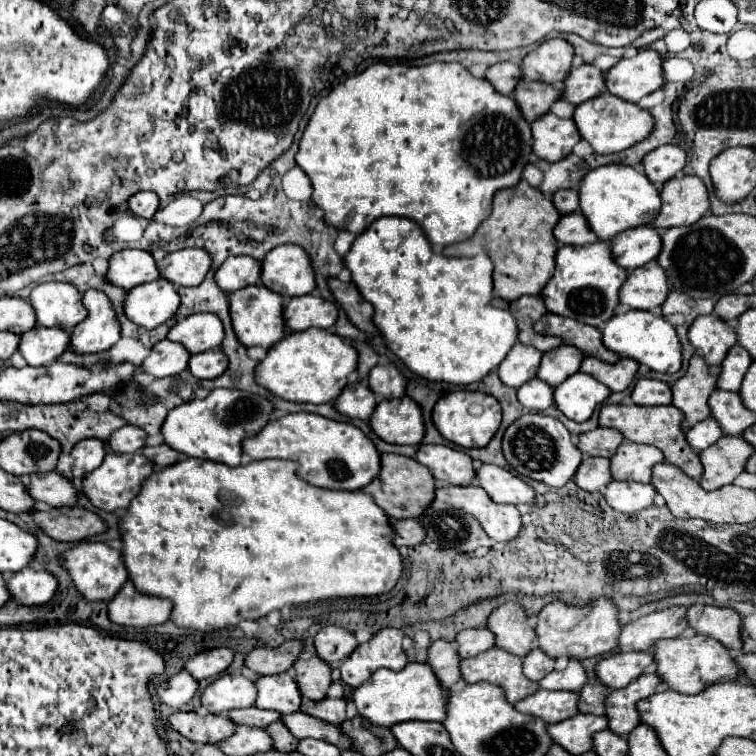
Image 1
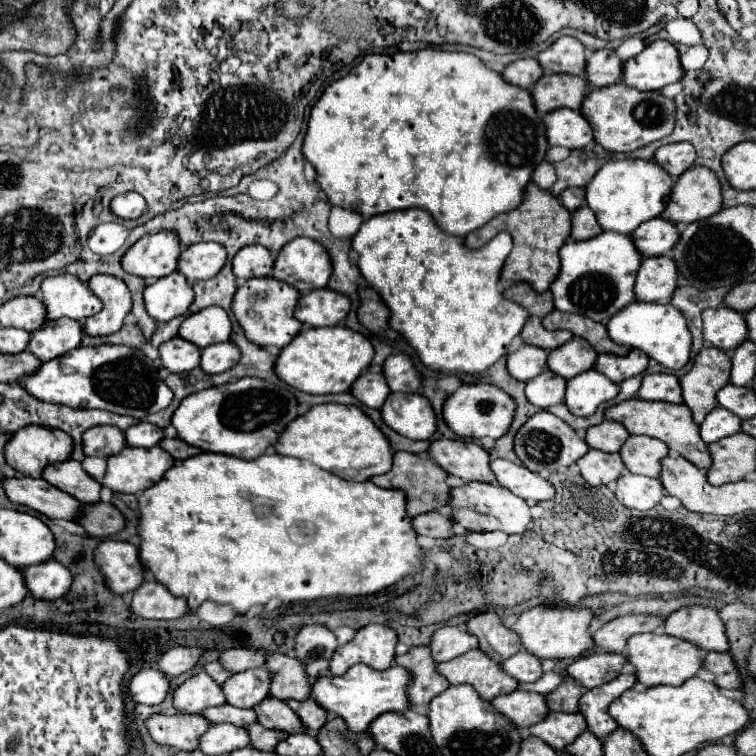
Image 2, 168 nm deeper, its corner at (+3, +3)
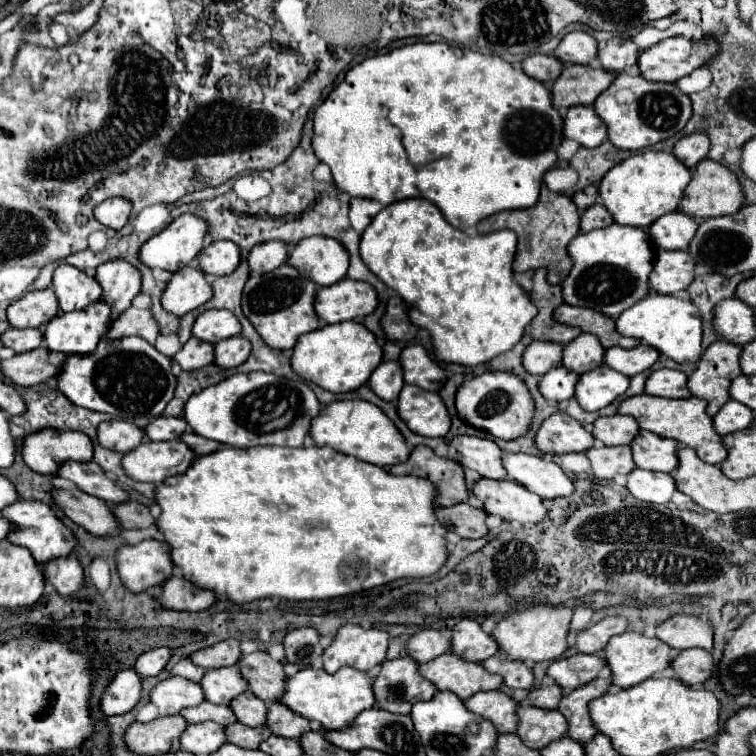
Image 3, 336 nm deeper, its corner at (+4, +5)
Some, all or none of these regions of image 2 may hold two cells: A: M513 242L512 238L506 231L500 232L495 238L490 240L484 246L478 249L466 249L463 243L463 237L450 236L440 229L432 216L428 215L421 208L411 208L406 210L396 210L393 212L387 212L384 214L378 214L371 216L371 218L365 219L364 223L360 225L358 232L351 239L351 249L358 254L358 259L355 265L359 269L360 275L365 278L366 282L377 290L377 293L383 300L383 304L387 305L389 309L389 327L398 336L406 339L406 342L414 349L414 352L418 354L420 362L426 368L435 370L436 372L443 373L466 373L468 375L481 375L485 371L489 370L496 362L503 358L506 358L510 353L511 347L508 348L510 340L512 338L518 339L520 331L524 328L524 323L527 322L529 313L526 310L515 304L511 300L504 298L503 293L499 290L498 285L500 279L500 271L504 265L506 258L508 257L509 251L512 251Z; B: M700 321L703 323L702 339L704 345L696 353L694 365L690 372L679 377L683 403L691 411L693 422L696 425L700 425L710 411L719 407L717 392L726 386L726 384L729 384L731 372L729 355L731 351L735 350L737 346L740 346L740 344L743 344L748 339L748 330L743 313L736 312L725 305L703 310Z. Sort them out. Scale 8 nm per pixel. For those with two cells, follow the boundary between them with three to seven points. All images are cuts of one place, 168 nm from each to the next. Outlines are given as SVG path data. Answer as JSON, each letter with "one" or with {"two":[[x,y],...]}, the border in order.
{"A":"one","B":{"two":[[704,344],[722,349],[729,354]]}}

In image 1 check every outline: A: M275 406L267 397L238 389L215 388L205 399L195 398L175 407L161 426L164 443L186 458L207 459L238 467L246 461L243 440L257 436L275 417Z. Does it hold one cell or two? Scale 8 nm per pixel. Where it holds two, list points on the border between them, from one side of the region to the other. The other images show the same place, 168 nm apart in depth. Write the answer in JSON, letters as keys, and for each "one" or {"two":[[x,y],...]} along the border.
{"A":"one"}

